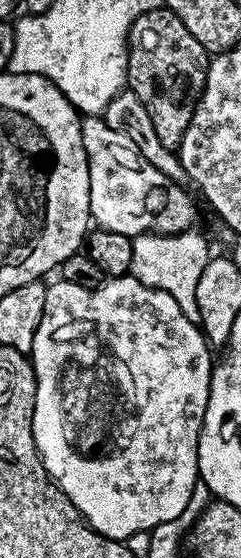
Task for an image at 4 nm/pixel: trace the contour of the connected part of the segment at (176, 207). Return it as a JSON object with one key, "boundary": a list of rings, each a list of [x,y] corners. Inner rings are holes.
{"boundary":[[[86,116],[81,130],[89,164],[89,216],[96,228],[130,235],[150,231],[180,233],[194,228],[197,205],[189,198],[184,184],[163,175],[159,167],[151,167],[127,135],[107,127],[104,116]]]}

